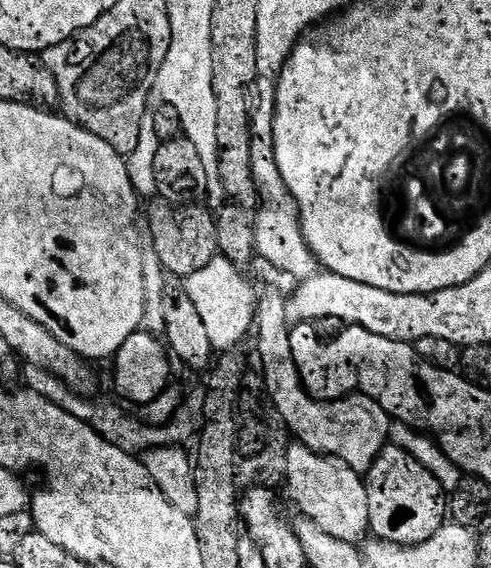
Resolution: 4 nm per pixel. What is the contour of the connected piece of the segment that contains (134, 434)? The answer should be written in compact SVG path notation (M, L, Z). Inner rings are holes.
M30 364L24 370L24 382L29 389L36 391L52 404L64 408L64 412L72 412L76 420L84 420L108 444L120 448L120 452L134 454L138 450L152 450L143 457L146 471L152 476L158 489L180 512L193 517L197 507L196 486L193 472L193 461L184 451L178 448L161 448L161 446L182 446L185 442L193 443L202 433L204 421L204 400L206 399L206 386L200 384L186 398L186 403L167 420L163 426L153 426L150 422L138 422L134 426L134 418L126 410L121 410L114 402L93 402L90 396L83 396L75 392L71 387L45 367Z

